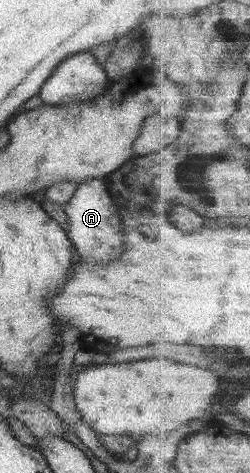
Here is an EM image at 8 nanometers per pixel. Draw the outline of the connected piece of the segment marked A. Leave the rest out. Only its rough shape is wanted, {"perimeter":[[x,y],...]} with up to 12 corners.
{"perimeter":[[103,179],[63,209],[76,257],[105,267],[123,249],[122,219]]}

